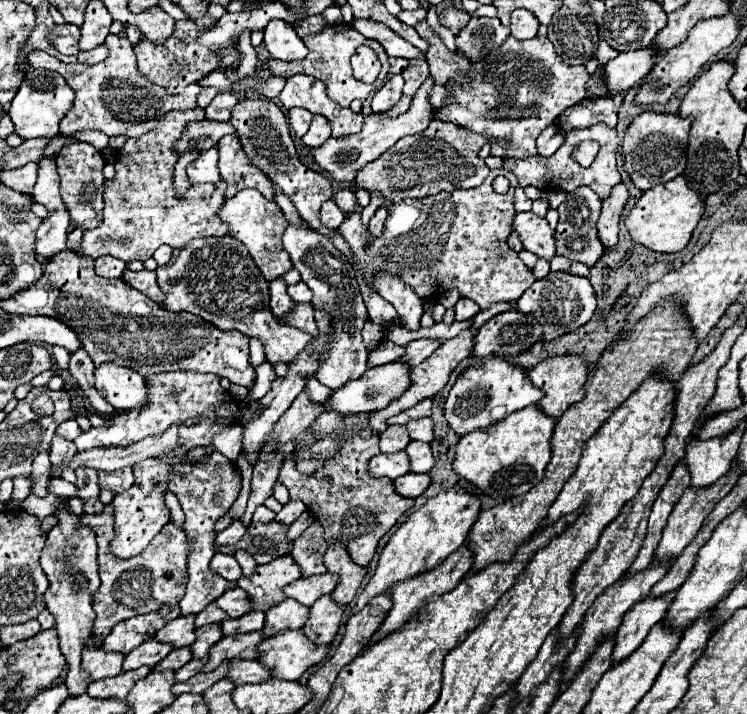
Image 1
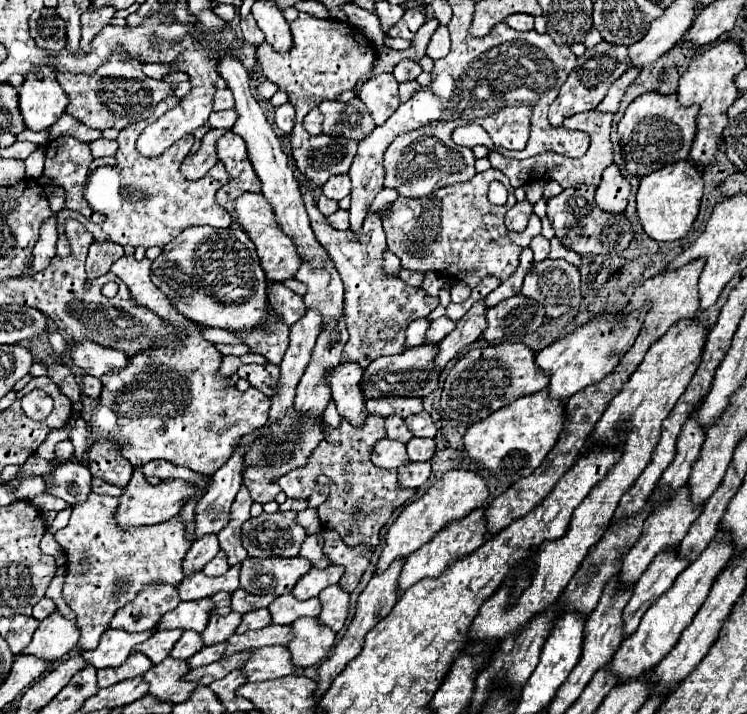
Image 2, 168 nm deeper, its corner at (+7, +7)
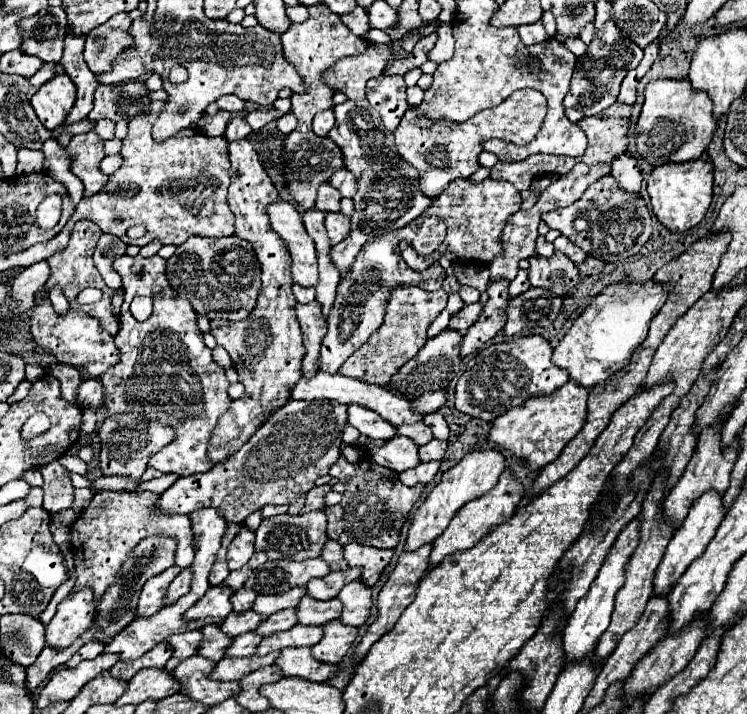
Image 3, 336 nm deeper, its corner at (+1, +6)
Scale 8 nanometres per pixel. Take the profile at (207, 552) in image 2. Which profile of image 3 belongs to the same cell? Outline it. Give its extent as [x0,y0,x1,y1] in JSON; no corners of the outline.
[165,568,193,604]

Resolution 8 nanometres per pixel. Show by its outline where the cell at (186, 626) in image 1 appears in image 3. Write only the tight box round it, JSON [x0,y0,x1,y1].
[183,586,233,622]

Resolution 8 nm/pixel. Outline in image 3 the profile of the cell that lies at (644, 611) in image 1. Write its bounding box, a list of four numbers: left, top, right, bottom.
[653,494,725,596]

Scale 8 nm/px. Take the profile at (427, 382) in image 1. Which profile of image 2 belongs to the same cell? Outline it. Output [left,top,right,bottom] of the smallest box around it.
[435,299,487,369]

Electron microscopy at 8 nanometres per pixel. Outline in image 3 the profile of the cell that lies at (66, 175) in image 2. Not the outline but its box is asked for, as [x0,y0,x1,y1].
[65,132,107,198]

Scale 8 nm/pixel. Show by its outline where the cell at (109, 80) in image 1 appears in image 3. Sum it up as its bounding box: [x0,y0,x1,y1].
[89,80,151,120]

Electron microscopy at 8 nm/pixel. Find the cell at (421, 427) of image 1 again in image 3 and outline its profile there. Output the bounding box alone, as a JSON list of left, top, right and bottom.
[423,412,449,440]

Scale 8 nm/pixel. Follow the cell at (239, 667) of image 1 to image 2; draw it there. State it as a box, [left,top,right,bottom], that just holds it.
[241,647,301,681]

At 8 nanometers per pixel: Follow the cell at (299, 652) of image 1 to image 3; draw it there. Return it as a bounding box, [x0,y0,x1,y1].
[311,620,357,664]

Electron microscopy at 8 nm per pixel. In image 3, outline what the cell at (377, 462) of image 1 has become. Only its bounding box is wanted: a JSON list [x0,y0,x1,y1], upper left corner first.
[373,436,419,472]

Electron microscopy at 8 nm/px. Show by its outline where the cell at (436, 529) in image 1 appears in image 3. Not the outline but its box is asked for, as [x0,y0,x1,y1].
[405,450,505,552]

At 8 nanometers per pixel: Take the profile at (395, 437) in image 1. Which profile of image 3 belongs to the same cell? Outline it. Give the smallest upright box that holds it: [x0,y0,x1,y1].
[397,422,433,446]

